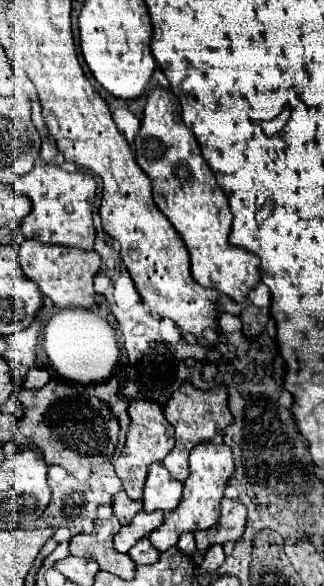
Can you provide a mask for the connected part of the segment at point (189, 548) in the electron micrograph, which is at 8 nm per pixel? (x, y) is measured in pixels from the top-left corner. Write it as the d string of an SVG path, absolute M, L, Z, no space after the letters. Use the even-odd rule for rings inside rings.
M184 533L182 537L180 537L180 541L178 541L178 549L182 551L182 553L186 553L186 555L196 555L196 543L194 543L194 535L192 533Z

